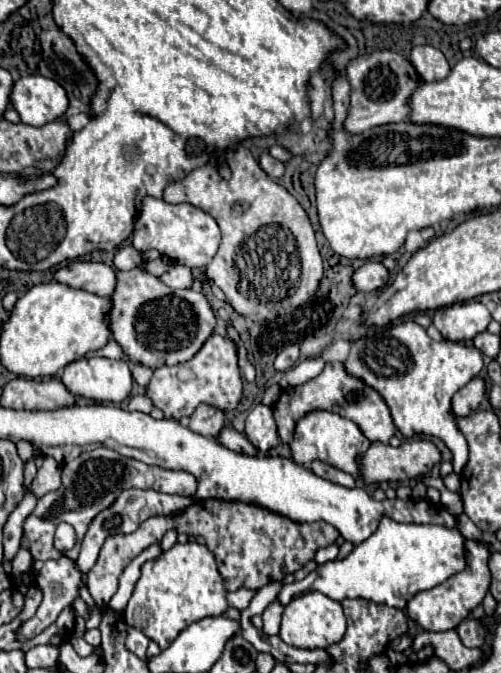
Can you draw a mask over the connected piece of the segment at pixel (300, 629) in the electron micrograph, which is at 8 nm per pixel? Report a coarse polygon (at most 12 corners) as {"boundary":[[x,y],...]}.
{"boundary":[[320,591],[284,607],[280,639],[328,649],[346,631],[342,605]]}

